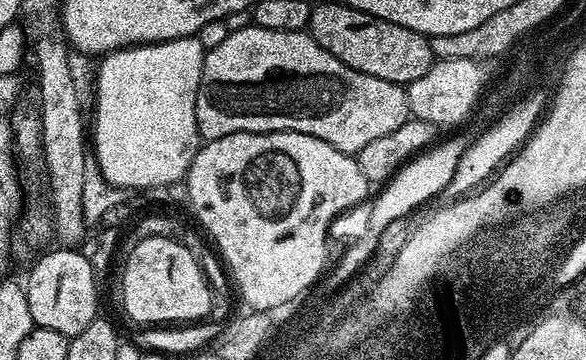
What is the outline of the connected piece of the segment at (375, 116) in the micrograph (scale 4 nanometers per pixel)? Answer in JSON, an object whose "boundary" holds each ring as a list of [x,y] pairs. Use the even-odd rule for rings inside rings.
{"boundary":[[[255,24],[245,27],[244,30],[230,33],[228,39],[224,39],[224,43],[206,50],[204,67],[200,75],[200,87],[196,95],[196,127],[198,136],[203,142],[215,141],[224,135],[233,133],[303,133],[312,135],[316,139],[324,139],[324,143],[336,147],[336,151],[357,155],[366,144],[372,143],[372,139],[381,139],[383,135],[388,135],[388,131],[396,131],[396,127],[400,127],[400,123],[404,123],[410,116],[410,104],[403,86],[388,83],[384,79],[376,79],[376,75],[364,75],[364,71],[356,71],[352,67],[340,63],[340,59],[336,59],[336,55],[324,51],[324,47],[320,47],[320,43],[316,43],[316,39],[310,36],[309,32],[268,31]]]}

